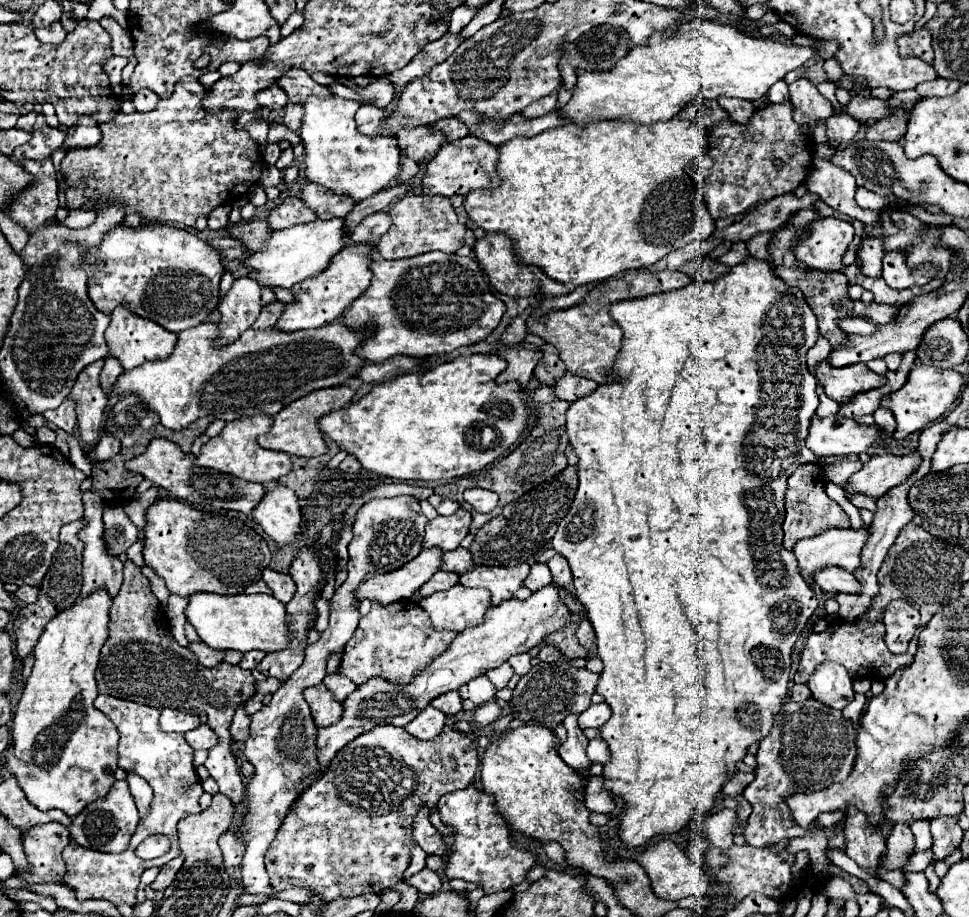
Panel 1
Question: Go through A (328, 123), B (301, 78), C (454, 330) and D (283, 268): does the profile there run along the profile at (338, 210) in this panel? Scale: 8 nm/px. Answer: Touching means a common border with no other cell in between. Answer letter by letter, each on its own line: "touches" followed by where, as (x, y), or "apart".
A: touches (331, 190)
B: apart
C: apart
D: touches (330, 217)

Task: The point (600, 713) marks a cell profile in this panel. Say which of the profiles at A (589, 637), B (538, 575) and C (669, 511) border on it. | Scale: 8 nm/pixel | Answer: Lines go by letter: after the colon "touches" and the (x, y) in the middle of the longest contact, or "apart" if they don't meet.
A: apart
B: apart
C: touches (610, 713)

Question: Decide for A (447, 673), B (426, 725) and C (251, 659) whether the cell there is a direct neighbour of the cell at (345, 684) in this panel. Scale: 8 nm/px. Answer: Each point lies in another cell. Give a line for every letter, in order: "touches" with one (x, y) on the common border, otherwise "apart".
A: touches (349, 694)
B: apart
C: apart

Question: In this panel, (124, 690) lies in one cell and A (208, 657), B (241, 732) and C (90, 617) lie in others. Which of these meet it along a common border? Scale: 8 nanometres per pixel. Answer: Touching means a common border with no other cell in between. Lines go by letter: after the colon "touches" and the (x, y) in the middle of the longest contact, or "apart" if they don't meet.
A: touches (199, 660)
B: touches (231, 722)
C: touches (103, 645)

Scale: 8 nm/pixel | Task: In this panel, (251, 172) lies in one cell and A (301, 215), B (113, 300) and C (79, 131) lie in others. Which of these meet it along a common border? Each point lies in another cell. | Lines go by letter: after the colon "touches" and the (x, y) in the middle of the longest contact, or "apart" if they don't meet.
A: apart
B: touches (163, 224)
C: touches (88, 146)

